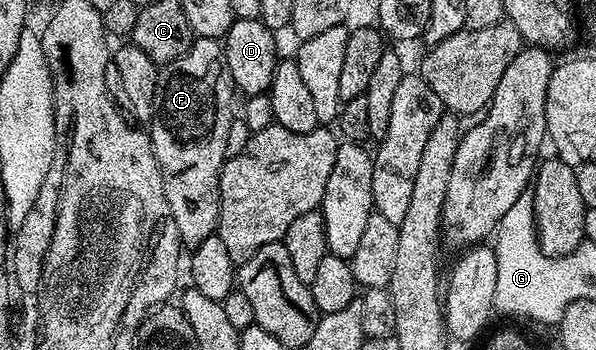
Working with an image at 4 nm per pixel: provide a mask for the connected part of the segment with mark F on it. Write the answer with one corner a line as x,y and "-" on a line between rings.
196,38
186,53
178,56
178,60
170,60
159,67
159,71
154,96
156,111
152,113
150,123
152,147
162,172
162,188
166,192
166,204
170,204
170,216
174,216
178,236
185,247
195,248
216,233
220,219
220,170
226,161
226,132
230,132
234,117
232,77
223,45
214,38

